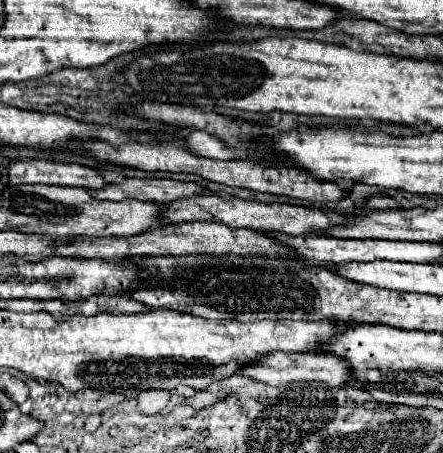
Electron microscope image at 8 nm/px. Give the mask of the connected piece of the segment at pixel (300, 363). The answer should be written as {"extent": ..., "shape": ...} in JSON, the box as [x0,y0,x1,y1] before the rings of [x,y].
{"extent":[237,352,349,388],"shape":[[[271,352],[267,356],[261,356],[257,360],[251,360],[247,364],[243,364],[237,370],[239,376],[247,376],[253,378],[257,382],[263,382],[267,386],[281,386],[281,384],[291,384],[291,382],[327,382],[333,388],[343,388],[345,382],[349,380],[349,372],[345,368],[343,360],[337,360],[337,356],[329,356],[329,354],[311,354],[311,352]]]}

